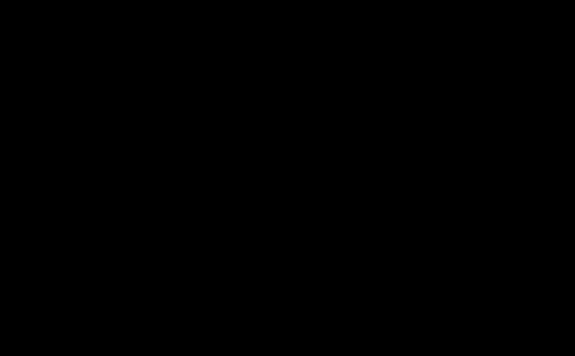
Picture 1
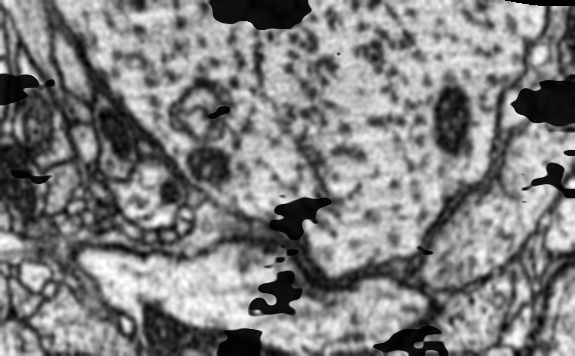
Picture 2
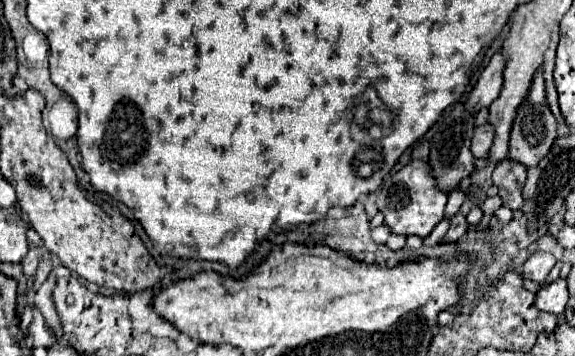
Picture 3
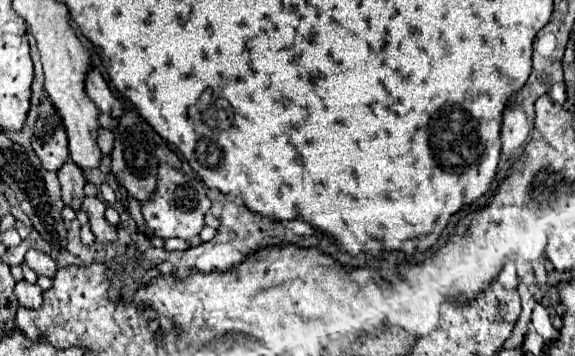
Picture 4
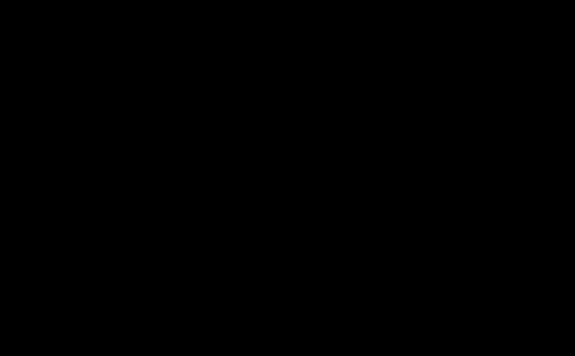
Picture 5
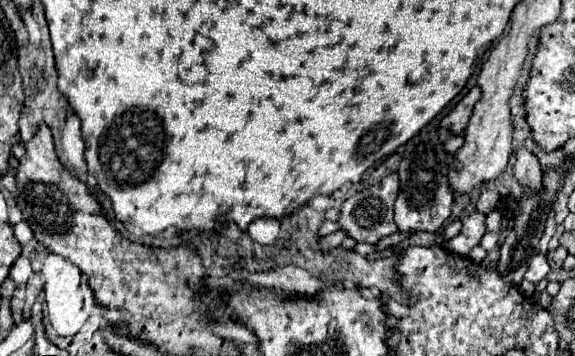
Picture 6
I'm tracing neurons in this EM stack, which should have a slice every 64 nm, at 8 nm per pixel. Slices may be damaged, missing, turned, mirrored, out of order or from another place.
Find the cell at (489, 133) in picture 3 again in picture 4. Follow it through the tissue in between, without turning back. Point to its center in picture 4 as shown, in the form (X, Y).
(104, 139)

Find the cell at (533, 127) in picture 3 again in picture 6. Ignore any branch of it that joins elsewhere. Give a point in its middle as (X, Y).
(528, 169)

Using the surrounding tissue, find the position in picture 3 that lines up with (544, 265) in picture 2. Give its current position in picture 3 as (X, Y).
(29, 266)

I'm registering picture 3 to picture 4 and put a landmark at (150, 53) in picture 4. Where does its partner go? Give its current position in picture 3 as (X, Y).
(430, 55)

